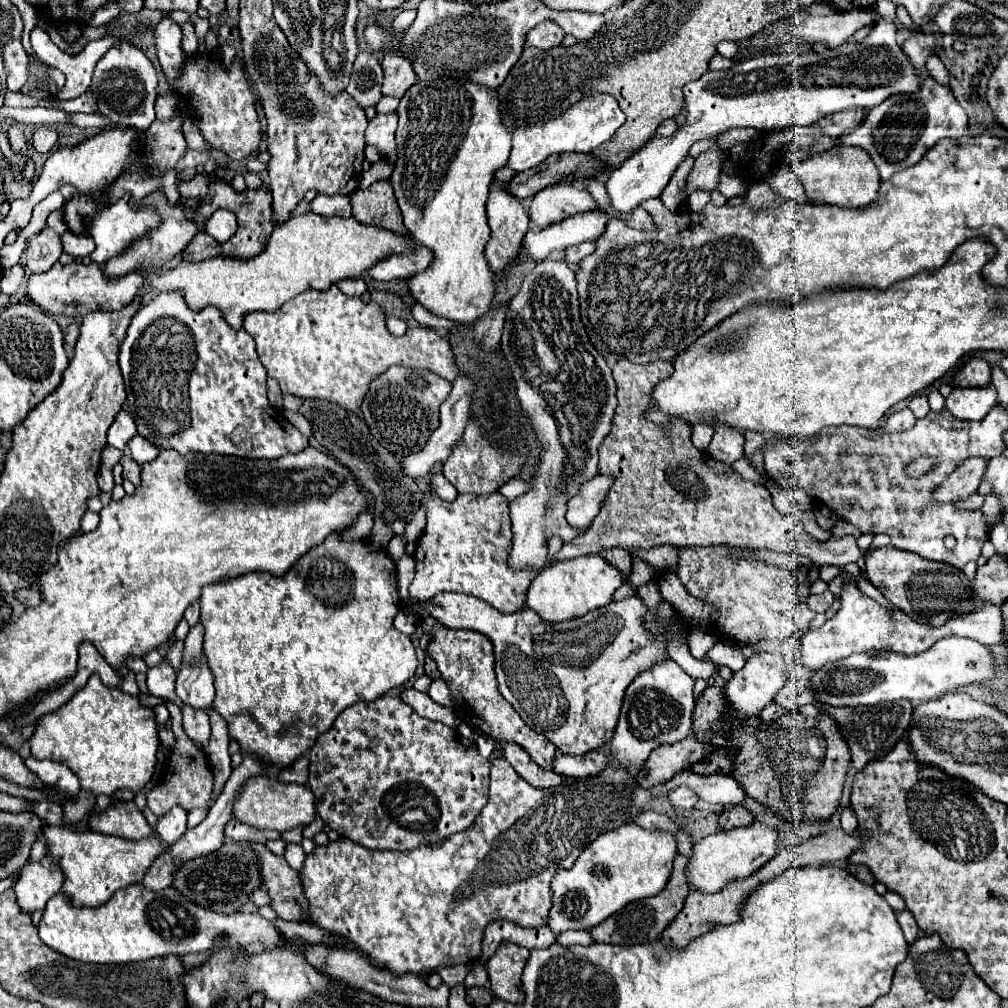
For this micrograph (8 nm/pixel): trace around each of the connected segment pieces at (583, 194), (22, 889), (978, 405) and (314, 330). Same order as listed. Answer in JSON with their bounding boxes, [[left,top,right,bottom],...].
[[530,185,598,227],[14,853,62,913],[946,385,996,421],[244,285,458,415]]

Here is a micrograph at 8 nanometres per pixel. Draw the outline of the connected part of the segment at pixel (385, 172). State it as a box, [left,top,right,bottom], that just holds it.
[362,161,392,185]

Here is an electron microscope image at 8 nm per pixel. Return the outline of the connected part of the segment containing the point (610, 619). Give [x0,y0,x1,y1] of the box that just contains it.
[396,555,668,755]

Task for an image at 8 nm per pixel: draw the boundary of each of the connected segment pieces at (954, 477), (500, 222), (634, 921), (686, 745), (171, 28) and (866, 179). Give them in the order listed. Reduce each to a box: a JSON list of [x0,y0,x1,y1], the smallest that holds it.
[[934,457,988,503],[484,167,528,279],[588,857,688,945],[636,737,714,789],[154,17,186,79],[796,147,880,207]]

